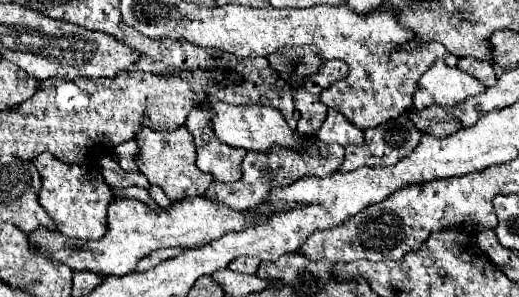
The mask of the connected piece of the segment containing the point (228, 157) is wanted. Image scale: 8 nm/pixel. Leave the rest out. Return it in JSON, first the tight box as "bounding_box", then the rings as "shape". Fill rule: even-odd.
{"bounding_box":[186,104,246,182],"shape":[[[206,104],[194,108],[186,118],[186,128],[192,132],[198,152],[196,166],[202,172],[210,172],[214,182],[236,182],[242,176],[240,168],[246,150],[230,148],[214,136],[210,126],[210,112],[206,108]]]}

